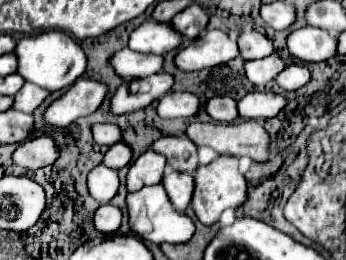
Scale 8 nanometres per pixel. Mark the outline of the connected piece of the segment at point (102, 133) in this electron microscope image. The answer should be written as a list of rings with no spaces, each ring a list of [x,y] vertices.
[[[105,123],[105,125],[95,125],[93,127],[93,137],[99,145],[105,145],[105,147],[111,147],[115,143],[119,143],[123,139],[123,131],[119,125],[113,125],[113,123]]]

